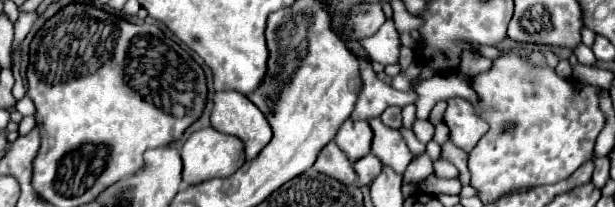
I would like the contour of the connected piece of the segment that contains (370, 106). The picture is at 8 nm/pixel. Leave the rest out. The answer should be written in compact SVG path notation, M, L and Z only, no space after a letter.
M356 54L360 60L360 78L362 78L362 88L358 92L356 106L352 110L350 120L372 120L380 116L388 106L406 106L416 100L414 92L398 92L394 90L388 82L382 82L376 78L376 72L364 56Z

